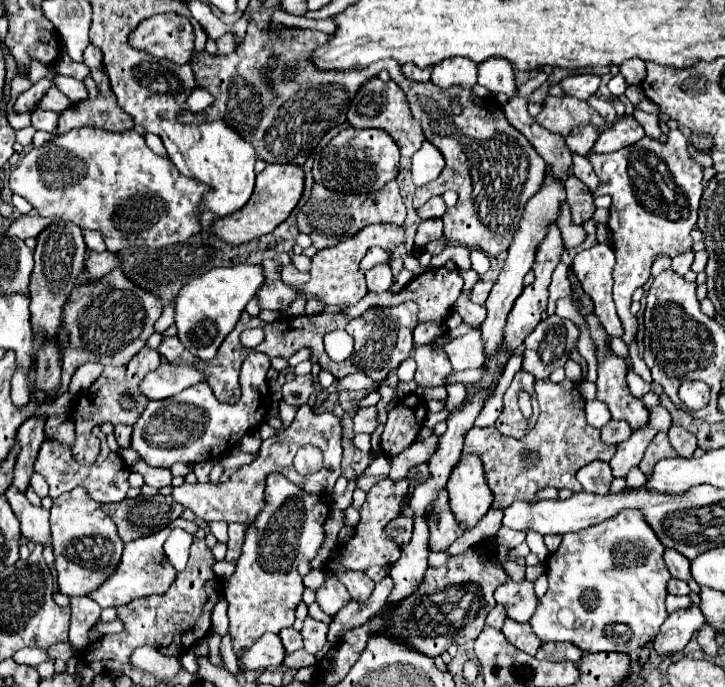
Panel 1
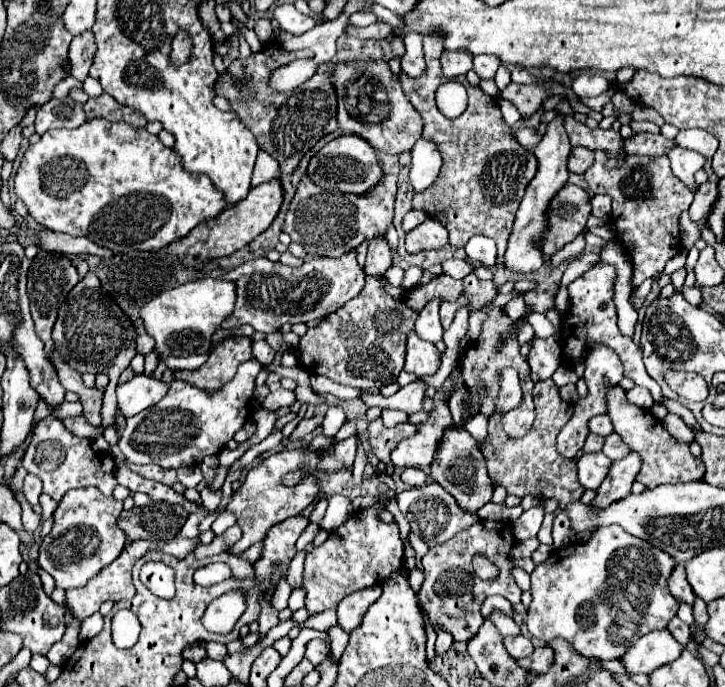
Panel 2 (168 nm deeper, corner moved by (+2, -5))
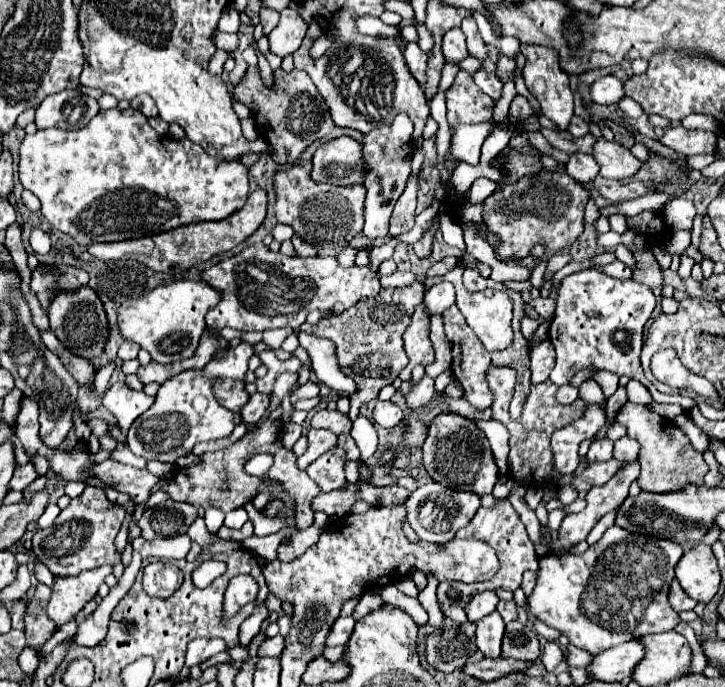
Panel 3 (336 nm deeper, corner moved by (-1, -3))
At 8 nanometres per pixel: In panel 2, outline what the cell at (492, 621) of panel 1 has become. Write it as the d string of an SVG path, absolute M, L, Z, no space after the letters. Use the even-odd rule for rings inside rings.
M494 611L488 619L494 623L494 627L496 627L504 637L506 637L506 635L518 635L518 633L520 633L520 627L518 627L518 625L514 623L514 619L508 617L506 613Z

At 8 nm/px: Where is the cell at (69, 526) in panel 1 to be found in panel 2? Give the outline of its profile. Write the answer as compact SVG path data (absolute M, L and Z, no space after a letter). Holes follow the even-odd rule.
M94 487L72 489L70 493L66 493L66 497L62 497L52 515L52 531L44 537L38 557L38 565L54 577L56 587L64 591L78 589L120 555L120 551L126 545L126 535L116 525L120 513L122 501L104 497Z

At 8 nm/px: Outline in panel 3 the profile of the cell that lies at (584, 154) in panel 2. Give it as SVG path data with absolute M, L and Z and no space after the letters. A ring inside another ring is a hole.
M573 153L569 157L569 163L565 165L565 173L569 177L573 177L577 183L591 183L597 173L597 161L593 159L593 155L585 155L585 153Z

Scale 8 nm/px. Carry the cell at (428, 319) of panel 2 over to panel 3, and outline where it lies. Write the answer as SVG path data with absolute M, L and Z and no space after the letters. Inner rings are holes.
M447 281L435 283L433 287L429 287L425 291L425 303L427 303L429 315L443 313L447 307L451 307L455 303L455 287Z

